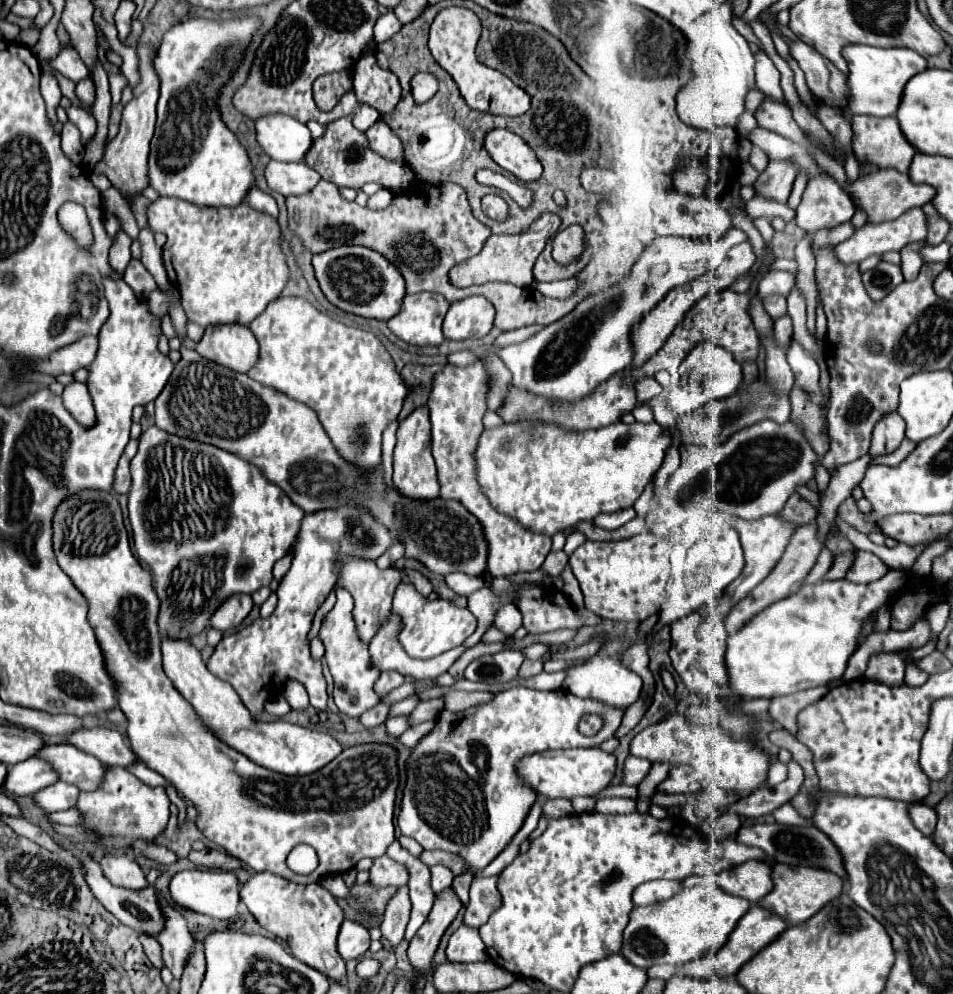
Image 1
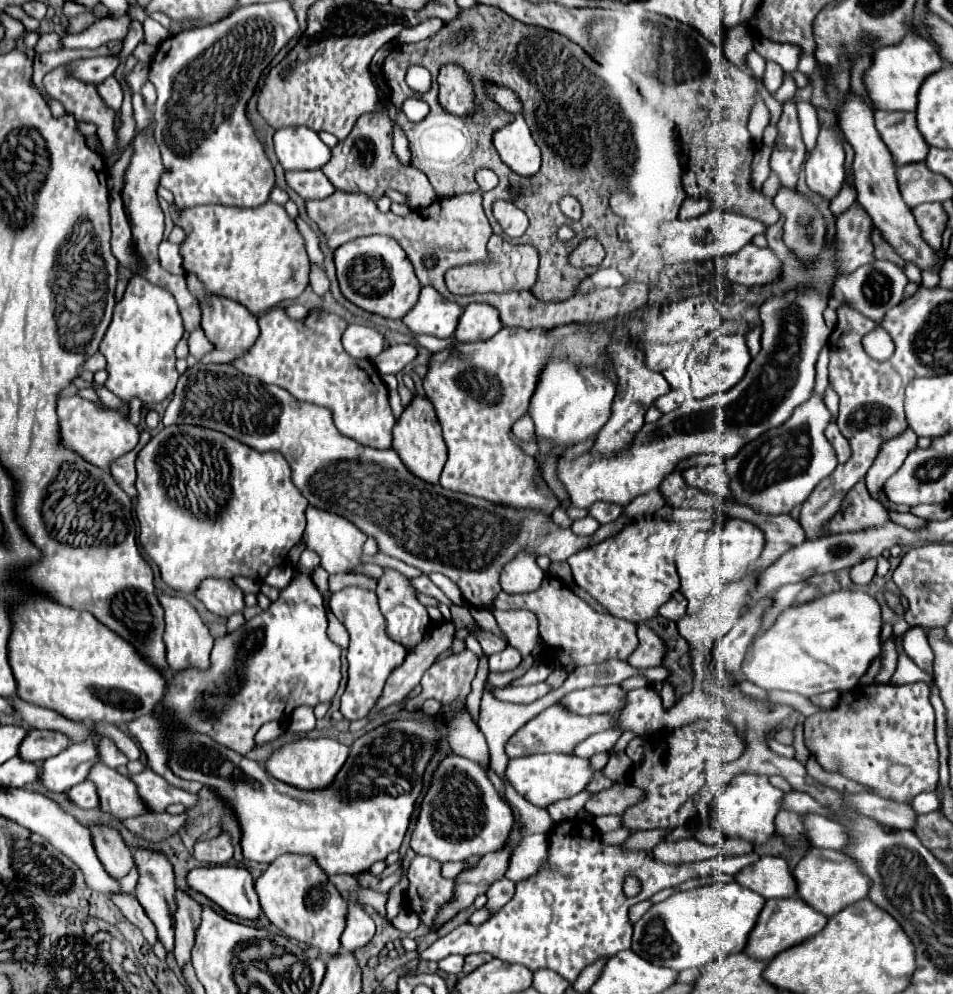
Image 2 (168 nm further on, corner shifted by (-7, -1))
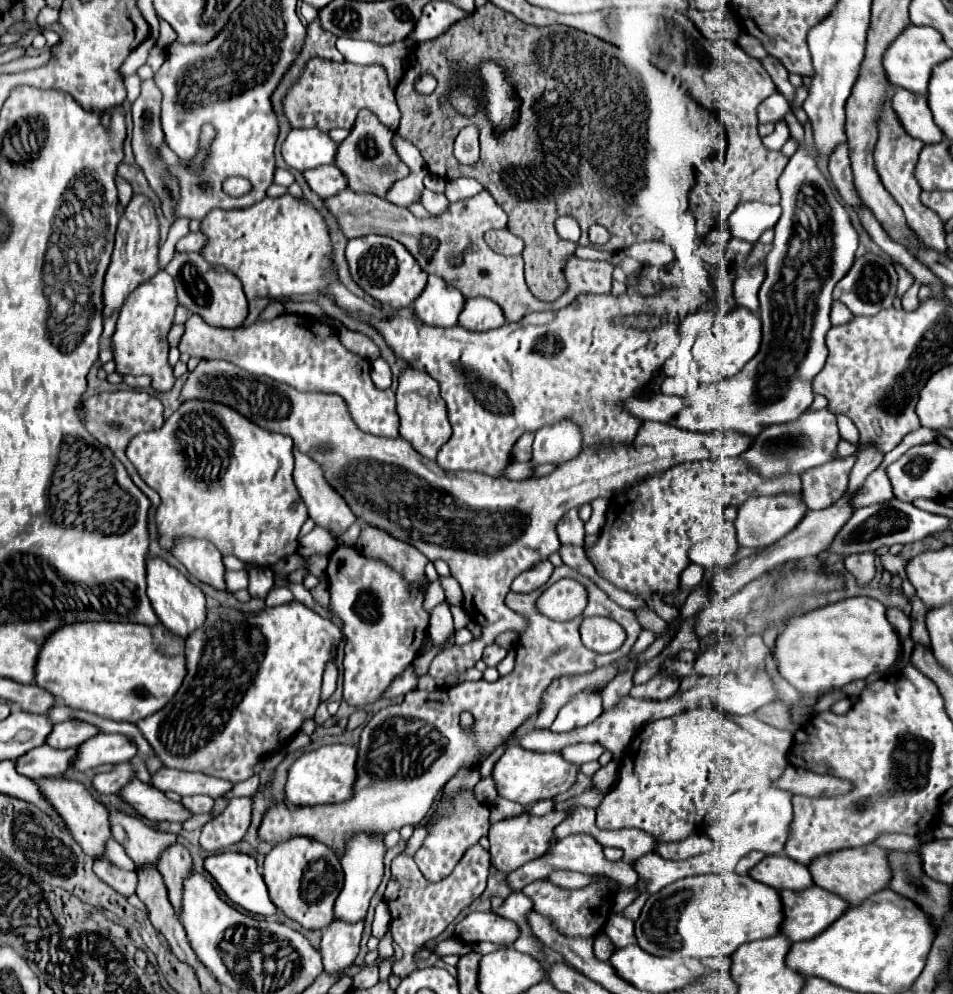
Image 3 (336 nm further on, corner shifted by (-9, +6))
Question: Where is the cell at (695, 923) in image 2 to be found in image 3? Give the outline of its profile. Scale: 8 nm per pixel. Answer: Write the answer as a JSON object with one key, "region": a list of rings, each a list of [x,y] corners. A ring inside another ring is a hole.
{"region":[[[704,874],[676,880],[652,894],[636,920],[636,938],[638,946],[654,956],[730,956],[746,942],[776,936],[780,922],[780,896],[774,888],[752,880],[748,874]]]}

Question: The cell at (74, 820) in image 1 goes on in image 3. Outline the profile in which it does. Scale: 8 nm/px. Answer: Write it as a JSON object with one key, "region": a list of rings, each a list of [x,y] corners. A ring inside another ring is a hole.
{"region":[[[188,796],[188,798],[182,798],[182,802],[184,802],[184,808],[188,808],[188,812],[192,814],[206,814],[214,806],[214,800],[210,796]]]}

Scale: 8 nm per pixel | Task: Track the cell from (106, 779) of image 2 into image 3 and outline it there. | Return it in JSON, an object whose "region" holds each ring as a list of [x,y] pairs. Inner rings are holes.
{"region":[[[138,778],[120,792],[120,796],[144,818],[148,820],[168,820],[168,822],[184,822],[192,814],[180,804],[166,798],[164,792],[158,792],[152,784],[140,782]]]}

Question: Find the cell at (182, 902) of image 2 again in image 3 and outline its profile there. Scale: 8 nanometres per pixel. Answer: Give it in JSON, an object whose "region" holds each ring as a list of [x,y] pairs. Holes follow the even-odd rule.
{"region":[[[180,842],[170,846],[158,860],[158,872],[164,876],[172,908],[176,908],[176,914],[180,914],[180,896],[184,892],[184,880],[192,874],[192,856],[188,848]]]}

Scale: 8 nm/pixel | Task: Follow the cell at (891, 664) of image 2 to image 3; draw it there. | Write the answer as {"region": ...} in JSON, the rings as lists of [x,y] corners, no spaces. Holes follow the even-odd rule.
{"region":[[[888,608],[886,610],[886,618],[892,624],[892,628],[896,630],[896,634],[898,634],[900,640],[906,640],[910,636],[910,618],[902,610]]]}

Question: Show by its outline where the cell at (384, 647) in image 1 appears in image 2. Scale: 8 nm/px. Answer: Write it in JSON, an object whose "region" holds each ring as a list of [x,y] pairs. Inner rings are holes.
{"region":[[[384,567],[384,575],[378,579],[376,593],[378,593],[378,601],[380,601],[380,611],[386,617],[388,635],[394,641],[402,643],[406,649],[412,649],[414,645],[418,645],[430,625],[430,617],[426,613],[426,607],[418,601],[418,591],[410,583],[410,579],[404,577],[402,573],[398,573],[396,569]],[[396,629],[400,629],[400,631],[396,631]]]}

